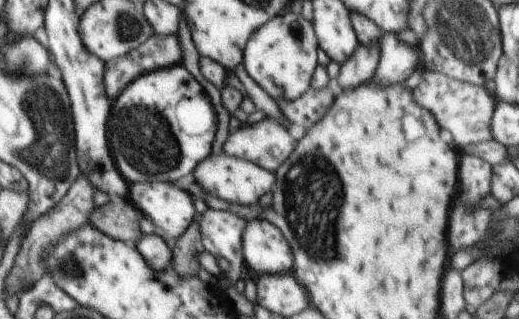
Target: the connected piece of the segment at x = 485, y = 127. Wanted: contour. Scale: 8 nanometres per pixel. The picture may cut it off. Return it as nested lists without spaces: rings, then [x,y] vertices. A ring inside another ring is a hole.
[[[421,69],[422,77],[412,95],[416,103],[428,110],[441,129],[450,131],[451,137],[460,148],[493,139],[491,121],[494,115],[496,97],[490,95],[485,86],[477,86],[459,79],[450,79],[428,69]]]

